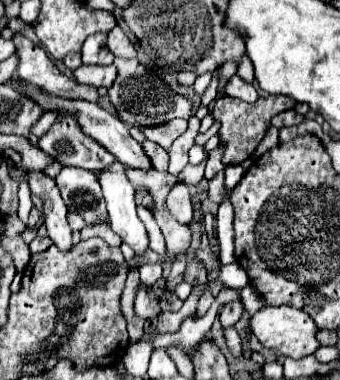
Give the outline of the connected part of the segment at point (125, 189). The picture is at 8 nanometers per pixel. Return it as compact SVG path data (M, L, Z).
M118 161L104 169L98 177L100 187L104 191L104 199L108 205L110 215L110 227L116 231L124 243L128 243L138 257L142 257L148 251L148 233L142 225L142 221L136 215L136 203L134 203L134 187L126 181L124 175L126 167Z

